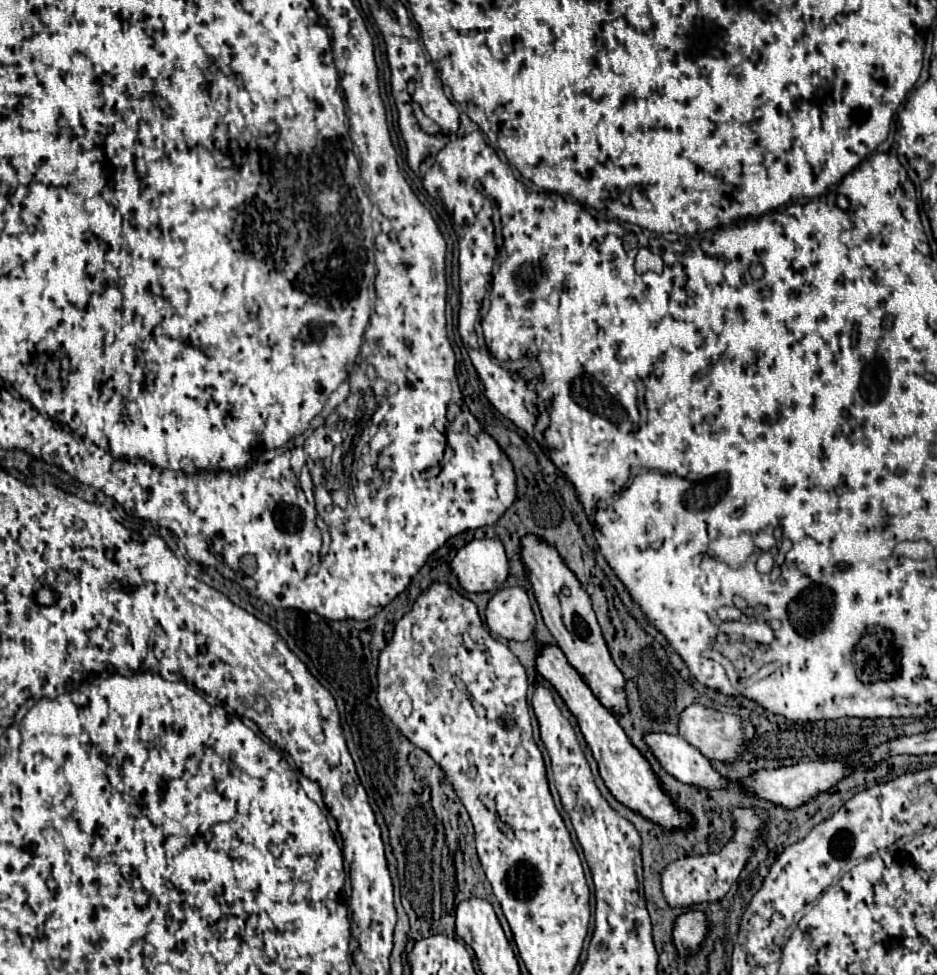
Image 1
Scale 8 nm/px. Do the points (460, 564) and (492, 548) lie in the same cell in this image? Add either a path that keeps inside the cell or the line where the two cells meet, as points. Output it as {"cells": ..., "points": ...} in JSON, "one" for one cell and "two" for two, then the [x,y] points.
{"cells":"one","points":[[478,560]]}

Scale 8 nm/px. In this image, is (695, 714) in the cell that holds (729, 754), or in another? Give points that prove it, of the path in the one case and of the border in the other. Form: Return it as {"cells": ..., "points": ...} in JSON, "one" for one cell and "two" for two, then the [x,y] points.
{"cells":"one","points":[[708,735]]}

